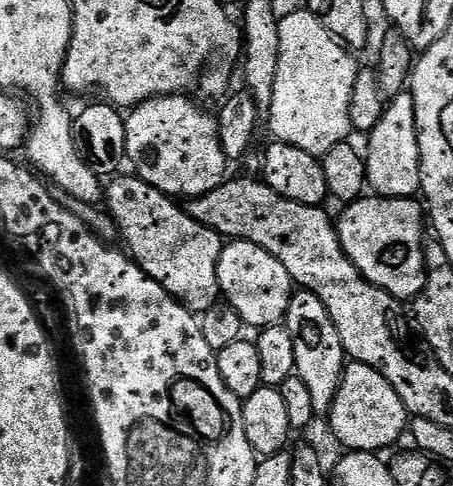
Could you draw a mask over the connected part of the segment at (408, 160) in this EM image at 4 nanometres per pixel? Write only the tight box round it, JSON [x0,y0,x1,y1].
[366,90,422,200]

